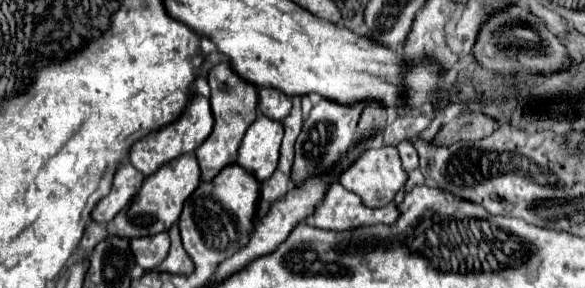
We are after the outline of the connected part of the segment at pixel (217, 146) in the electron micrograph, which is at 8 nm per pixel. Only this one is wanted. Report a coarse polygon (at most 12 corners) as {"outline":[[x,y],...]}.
{"outline":[[226,63],[208,75],[214,129],[194,151],[202,181],[232,165],[256,87]]}

